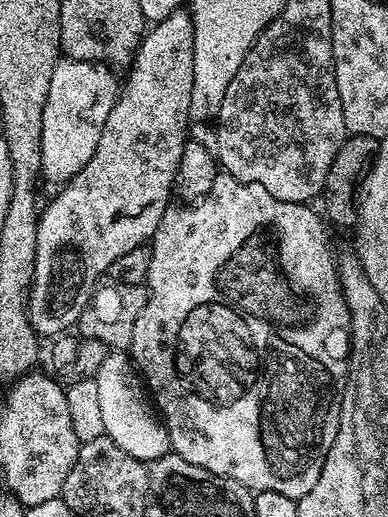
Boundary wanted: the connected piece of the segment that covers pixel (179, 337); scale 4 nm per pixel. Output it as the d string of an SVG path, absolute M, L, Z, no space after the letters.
M224 171L218 172L209 193L201 201L196 204L170 204L163 219L159 219L159 227L149 245L149 298L139 319L135 319L131 346L131 360L169 431L172 452L187 459L187 463L195 463L195 467L203 467L215 475L243 483L243 487L250 491L279 491L279 495L294 499L307 495L307 491L315 487L319 471L323 471L327 451L331 451L331 443L335 443L335 435L339 431L341 400L345 381L349 378L348 328L351 315L347 311L347 299L343 299L343 287L337 274L337 257L329 246L326 222L313 207L309 203L275 199L267 187L259 187L259 183L243 183Z

